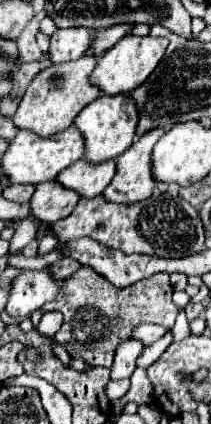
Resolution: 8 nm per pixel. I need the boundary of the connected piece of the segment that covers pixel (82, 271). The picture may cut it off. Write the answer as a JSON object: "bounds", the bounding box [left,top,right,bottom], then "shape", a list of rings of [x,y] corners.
{"bounds":[43,266,179,368],"shape":[[[83,266],[73,276],[63,280],[59,298],[45,304],[43,310],[61,310],[61,314],[65,316],[61,330],[55,334],[55,340],[67,348],[71,358],[79,358],[89,366],[111,368],[117,344],[127,340],[133,326],[137,326],[139,322],[153,322],[165,326],[167,330],[173,328],[179,308],[173,304],[171,294],[173,286],[169,284],[167,274],[155,274],[121,290],[107,282],[103,276]]]}

